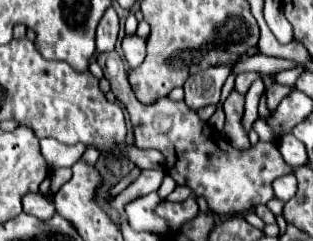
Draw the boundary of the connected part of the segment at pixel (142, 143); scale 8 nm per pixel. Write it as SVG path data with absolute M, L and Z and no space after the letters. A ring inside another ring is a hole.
M117 51L97 53L97 63L109 79L111 91L115 93L117 101L125 107L129 115L135 135L135 147L161 151L167 159L167 173L177 181L177 185L191 187L197 197L203 195L209 203L209 209L217 215L243 213L255 207L257 203L267 203L269 199L273 199L271 183L277 177L291 171L291 167L283 161L281 153L277 151L275 143L259 141L251 147L251 151L235 151L223 139L223 135L215 131L215 127L211 127L207 121L203 121L201 129L201 119L183 101L157 99L151 105L139 103L139 99L133 95L129 87L125 63ZM109 55L111 63L105 63Z

